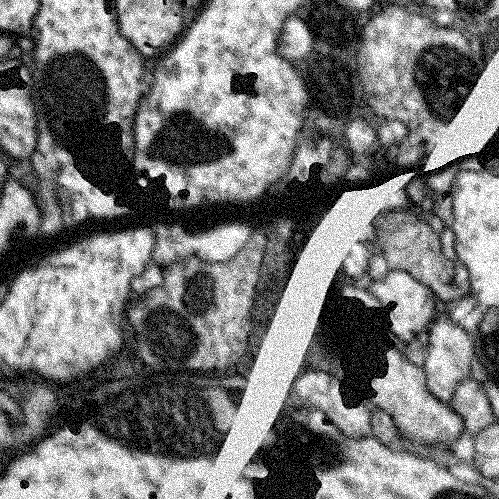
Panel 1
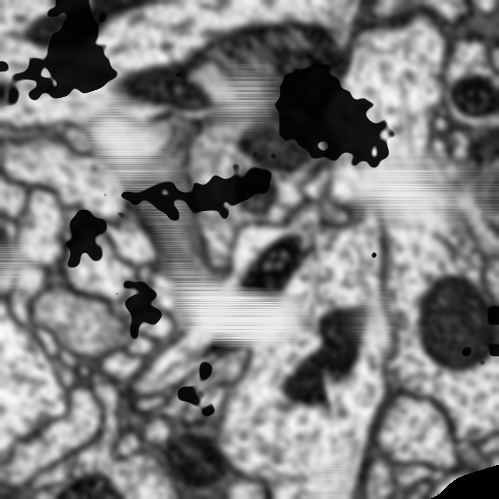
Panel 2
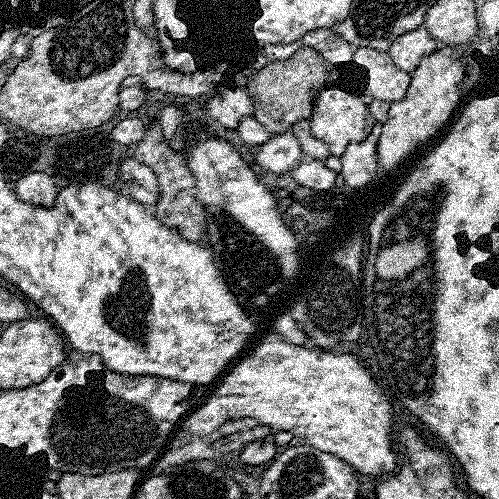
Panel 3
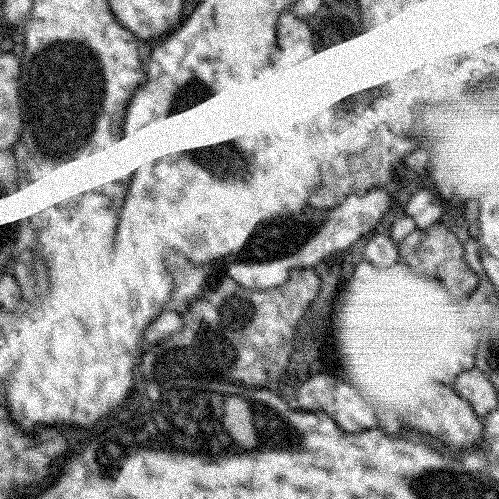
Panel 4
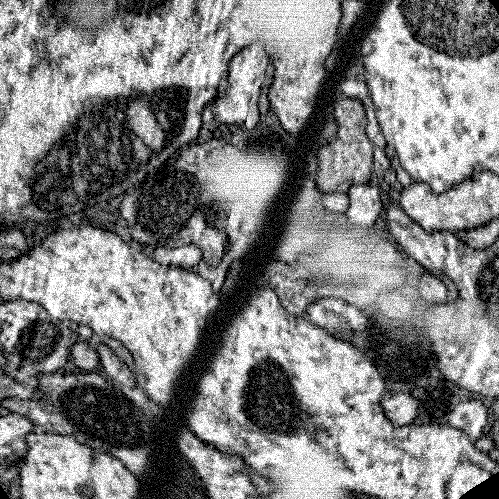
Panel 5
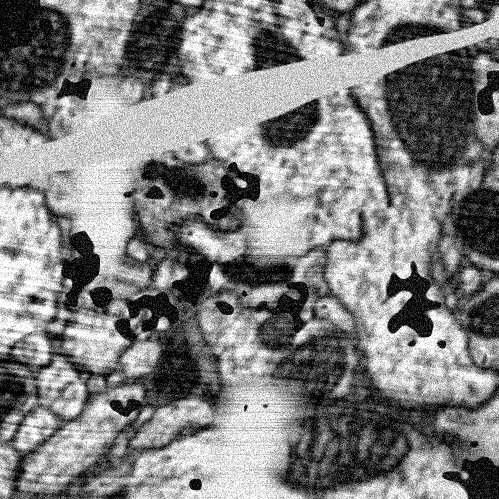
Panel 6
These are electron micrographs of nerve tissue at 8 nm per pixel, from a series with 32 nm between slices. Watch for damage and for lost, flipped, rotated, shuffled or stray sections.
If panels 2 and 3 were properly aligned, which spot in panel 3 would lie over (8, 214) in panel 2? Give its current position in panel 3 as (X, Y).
(395, 45)

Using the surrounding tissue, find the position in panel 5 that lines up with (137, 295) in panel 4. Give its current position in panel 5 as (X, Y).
(172, 289)

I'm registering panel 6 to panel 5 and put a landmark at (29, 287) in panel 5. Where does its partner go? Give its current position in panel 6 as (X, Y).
(464, 374)

